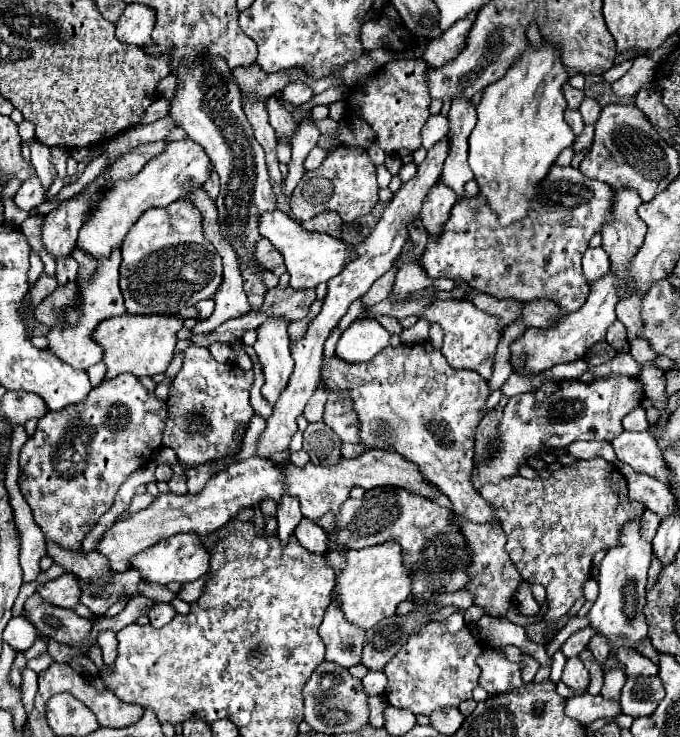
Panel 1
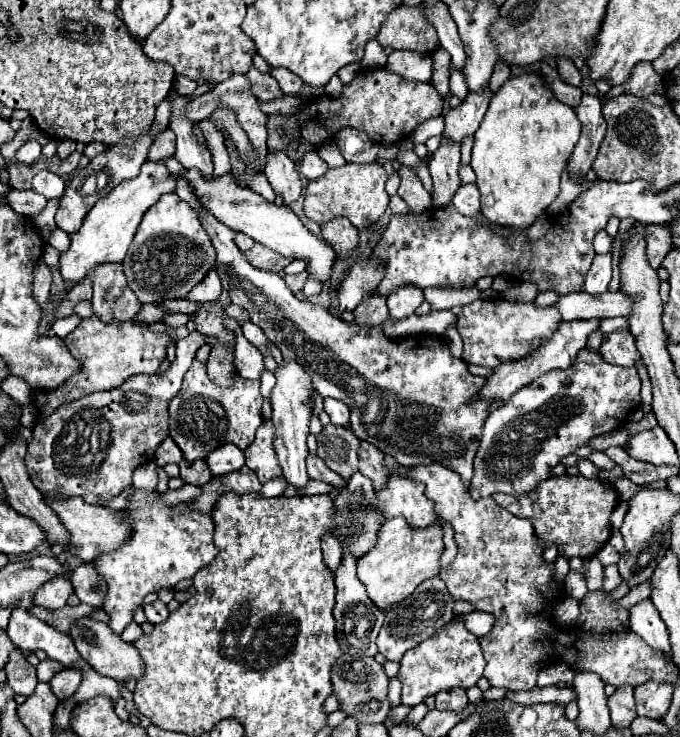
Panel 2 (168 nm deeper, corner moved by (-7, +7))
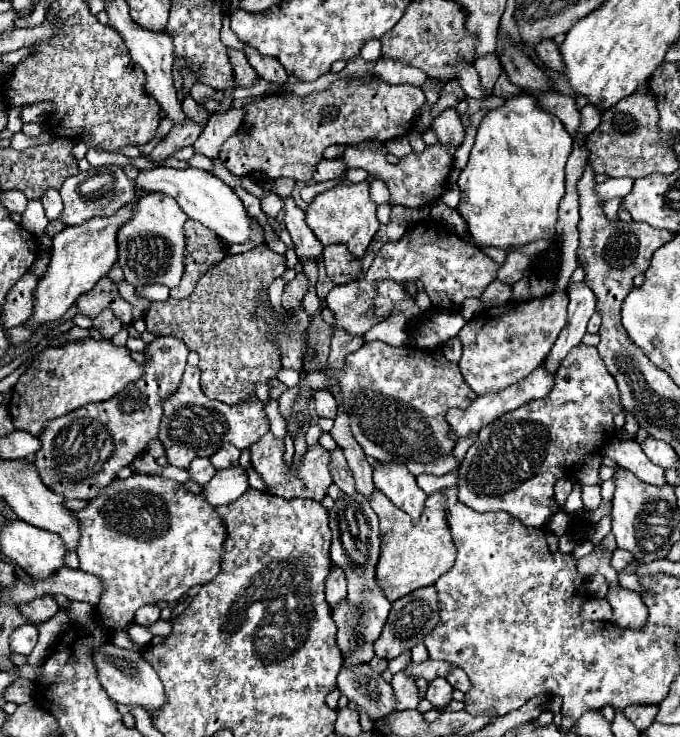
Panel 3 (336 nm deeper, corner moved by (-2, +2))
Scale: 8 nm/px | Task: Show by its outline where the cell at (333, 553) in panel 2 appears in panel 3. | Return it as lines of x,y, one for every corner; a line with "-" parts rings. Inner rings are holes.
333,566
327,578
327,602
331,608
335,608
341,600
345,600
345,596
347,596
347,580
343,578
343,570

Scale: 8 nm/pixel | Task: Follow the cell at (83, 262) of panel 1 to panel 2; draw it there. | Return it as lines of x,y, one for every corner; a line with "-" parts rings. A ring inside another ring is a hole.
122,263
96,265
86,279
92,279
92,307
102,321
126,321
140,311
142,305
126,285

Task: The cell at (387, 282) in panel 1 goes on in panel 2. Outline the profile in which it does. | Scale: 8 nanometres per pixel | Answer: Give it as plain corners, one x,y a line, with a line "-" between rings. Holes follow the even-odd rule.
370,295
368,299
364,299
364,301
354,309
354,315
356,315
356,323
358,323
358,325
368,325
368,327
380,325
380,323
388,317
386,297

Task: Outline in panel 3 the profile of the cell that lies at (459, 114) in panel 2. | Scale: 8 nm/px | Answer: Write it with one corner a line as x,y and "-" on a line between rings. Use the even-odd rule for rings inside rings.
489,54
489,56
485,56
485,58
477,58
473,66
475,66
475,70
479,72
483,90
485,90
487,94
491,94
493,84
495,84
495,80
499,78
499,74
501,74
501,70
503,70
497,54

